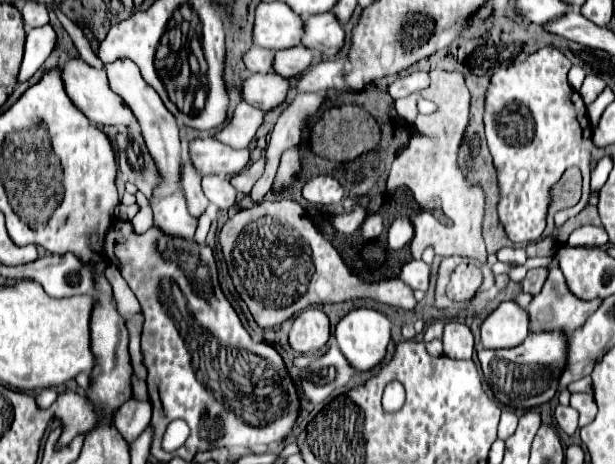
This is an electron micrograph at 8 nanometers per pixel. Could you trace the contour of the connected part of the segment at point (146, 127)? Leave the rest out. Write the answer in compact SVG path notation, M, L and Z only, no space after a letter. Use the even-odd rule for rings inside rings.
M117 59L115 63L105 65L107 79L111 83L111 91L117 91L121 99L127 103L127 107L133 111L135 119L141 125L141 133L145 139L145 145L155 161L155 167L159 171L159 183L155 185L153 195L149 197L149 207L153 211L153 225L163 231L163 235L175 235L181 239L193 239L197 219L189 215L185 197L181 191L181 141L179 141L179 127L175 117L167 111L163 101L159 99L157 91L145 83L145 79L139 73L139 67L131 63L131 59Z

